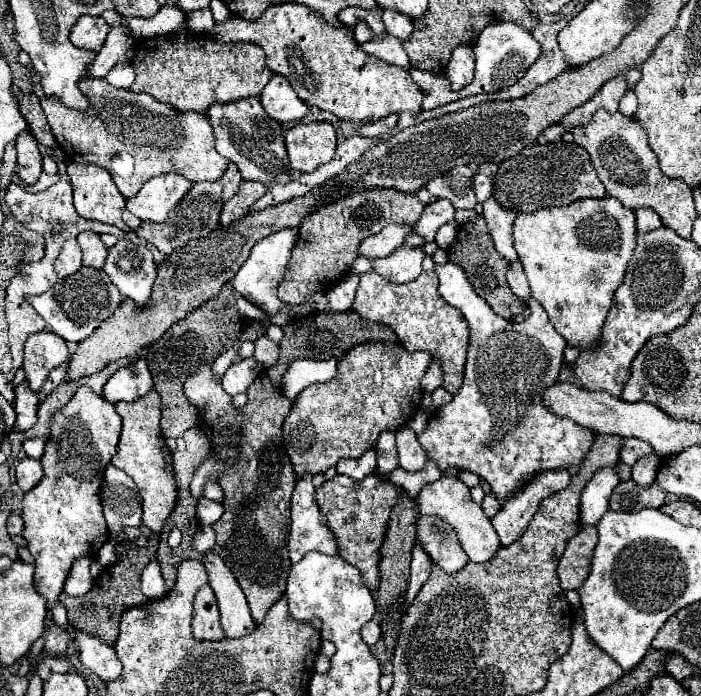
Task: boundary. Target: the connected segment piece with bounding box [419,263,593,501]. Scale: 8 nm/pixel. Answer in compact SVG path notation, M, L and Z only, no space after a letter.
M435 265L435 273L439 277L441 297L465 315L471 341L459 393L451 403L431 415L423 435L419 435L427 457L435 461L441 471L457 467L479 475L493 487L493 493L501 501L511 499L519 491L521 483L531 477L529 471L533 471L535 477L543 471L581 467L593 445L593 431L569 419L555 417L541 405L543 389L557 381L567 345L551 325L545 309L535 299L528 299L531 314L520 324L514 324L493 313L473 291L459 265Z

